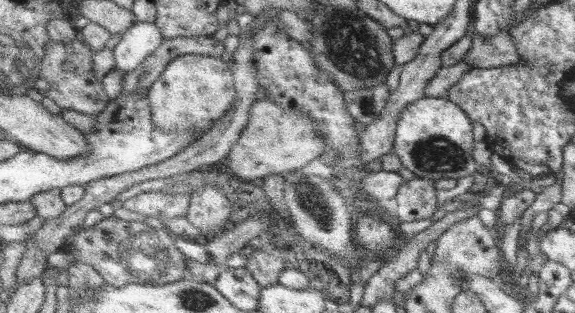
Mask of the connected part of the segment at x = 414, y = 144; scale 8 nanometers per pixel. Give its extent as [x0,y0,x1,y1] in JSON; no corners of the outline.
[392,96,478,180]

